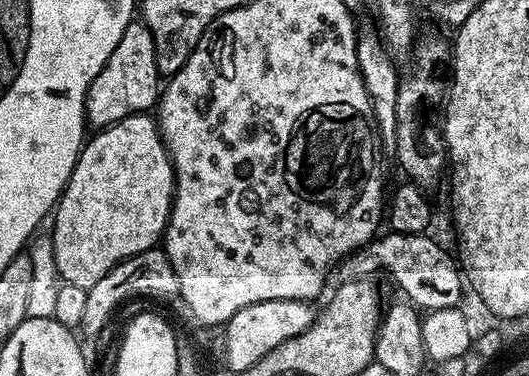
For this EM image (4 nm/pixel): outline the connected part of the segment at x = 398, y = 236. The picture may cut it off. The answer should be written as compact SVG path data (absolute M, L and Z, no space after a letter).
M391 230L385 236L378 235L344 257L335 273L340 283L361 282L368 281L369 276L381 268L391 274L403 290L402 295L418 309L430 312L460 303L463 277L458 263L448 249L434 245L429 234L403 234Z

